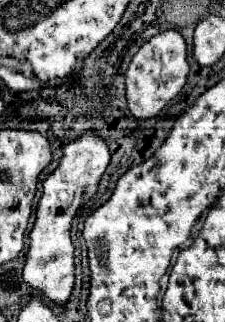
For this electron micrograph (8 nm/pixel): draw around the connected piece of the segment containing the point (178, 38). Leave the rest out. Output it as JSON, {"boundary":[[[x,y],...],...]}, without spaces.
{"boundary":[[[169,29],[151,37],[135,53],[125,73],[129,111],[137,119],[149,119],[159,115],[159,111],[183,89],[187,81],[187,73],[189,73],[189,63],[187,63],[187,45],[183,35],[177,29]]]}

